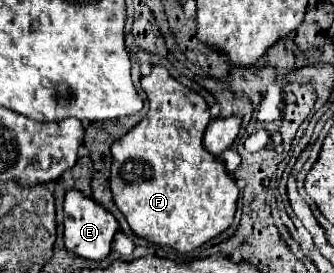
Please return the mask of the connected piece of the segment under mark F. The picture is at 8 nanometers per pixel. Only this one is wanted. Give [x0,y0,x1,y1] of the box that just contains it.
[112,66,238,252]

